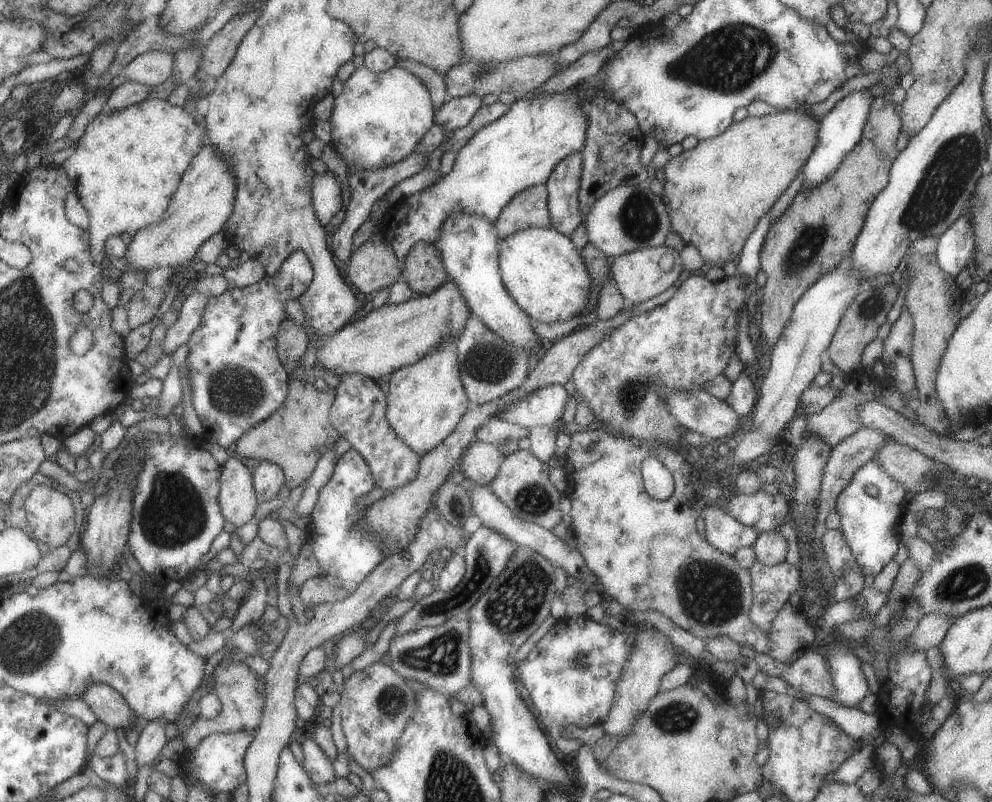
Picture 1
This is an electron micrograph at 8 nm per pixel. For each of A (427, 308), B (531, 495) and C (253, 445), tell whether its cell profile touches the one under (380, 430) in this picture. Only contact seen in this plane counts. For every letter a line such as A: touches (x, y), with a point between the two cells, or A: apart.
A: touches (358, 373)
B: apart
C: touches (328, 413)

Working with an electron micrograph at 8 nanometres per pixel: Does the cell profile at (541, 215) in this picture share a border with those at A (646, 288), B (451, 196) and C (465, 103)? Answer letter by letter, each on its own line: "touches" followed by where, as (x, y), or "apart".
A: apart
B: touches (514, 195)
C: apart

